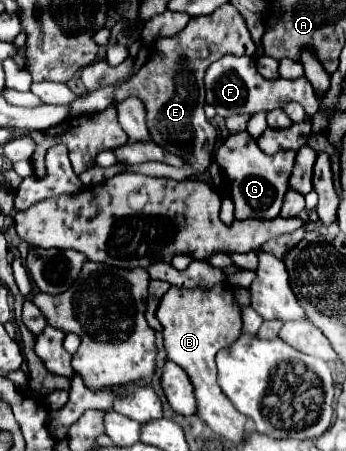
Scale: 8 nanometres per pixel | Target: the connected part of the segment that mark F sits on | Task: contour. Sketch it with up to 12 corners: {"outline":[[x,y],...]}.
{"outline":[[225,55],[205,73],[217,115],[255,115],[297,101],[309,117],[307,77],[265,79],[253,57]]}

